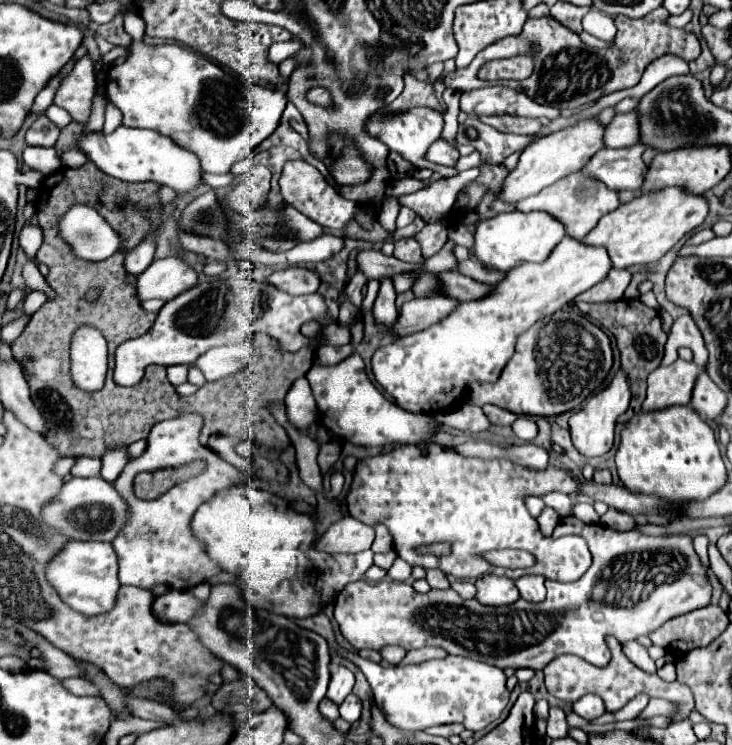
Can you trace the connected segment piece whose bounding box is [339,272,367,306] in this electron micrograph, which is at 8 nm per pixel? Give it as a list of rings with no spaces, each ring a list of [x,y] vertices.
[[[355,272],[355,276],[353,276],[351,282],[349,282],[349,286],[341,292],[339,302],[341,302],[341,300],[349,300],[349,302],[353,302],[355,306],[361,306],[361,302],[363,302],[361,290],[363,290],[365,284],[367,284],[367,276],[365,276],[363,272]]]

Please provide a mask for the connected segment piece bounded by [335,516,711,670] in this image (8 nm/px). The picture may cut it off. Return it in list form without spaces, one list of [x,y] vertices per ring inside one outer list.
[[[567,516],[557,524],[553,538],[565,534],[579,534],[587,540],[593,554],[593,564],[583,578],[571,584],[545,582],[547,600],[541,604],[527,602],[519,598],[507,606],[485,606],[477,600],[463,600],[455,590],[429,590],[427,594],[417,592],[411,584],[381,580],[371,584],[359,580],[347,584],[335,602],[335,620],[341,634],[359,650],[381,650],[385,646],[401,646],[405,650],[417,650],[423,646],[439,646],[449,654],[469,656],[483,660],[499,668],[545,668],[553,658],[561,654],[573,654],[587,660],[593,666],[607,666],[611,652],[605,638],[615,636],[619,642],[635,640],[657,630],[663,622],[687,614],[695,608],[703,608],[711,602],[711,584],[707,580],[707,566],[701,564],[697,552],[693,550],[693,538],[679,536],[647,536],[639,530],[617,532],[601,524],[585,524],[575,516]]]

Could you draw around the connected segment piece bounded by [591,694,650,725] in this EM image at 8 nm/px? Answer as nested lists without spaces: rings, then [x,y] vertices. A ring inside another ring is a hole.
[[[639,694],[629,701],[621,710],[617,712],[606,712],[601,717],[591,720],[591,724],[603,725],[617,721],[624,721],[636,718],[648,705],[649,696],[647,694]]]

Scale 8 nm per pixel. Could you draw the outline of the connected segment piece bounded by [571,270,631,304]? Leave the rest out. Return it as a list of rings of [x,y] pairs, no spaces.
[[[611,270],[609,276],[601,284],[595,284],[587,292],[579,294],[575,300],[571,300],[571,304],[619,300],[619,298],[623,298],[623,292],[629,286],[629,282],[631,282],[631,274],[627,270]]]

